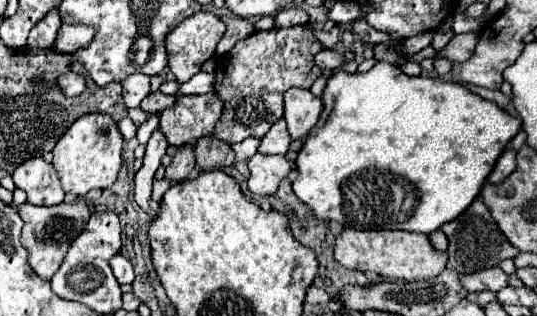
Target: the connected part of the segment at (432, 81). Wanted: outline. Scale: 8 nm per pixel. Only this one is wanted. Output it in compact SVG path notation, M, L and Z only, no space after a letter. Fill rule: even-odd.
M375 62L375 66L365 74L349 74L349 72L337 72L329 78L327 88L323 92L323 112L319 118L319 124L311 130L311 134L305 138L305 144L297 158L297 170L299 176L293 182L295 194L315 212L321 220L337 220L345 228L359 228L359 230L407 230L407 232L421 232L431 234L433 230L441 228L443 224L455 220L461 212L465 212L471 202L481 192L489 172L493 170L497 158L507 148L509 140L521 130L521 118L511 116L509 112L501 110L497 104L483 100L479 94L473 94L469 88L457 82L447 82L441 78L427 78L427 76L405 76L397 66L389 62Z

